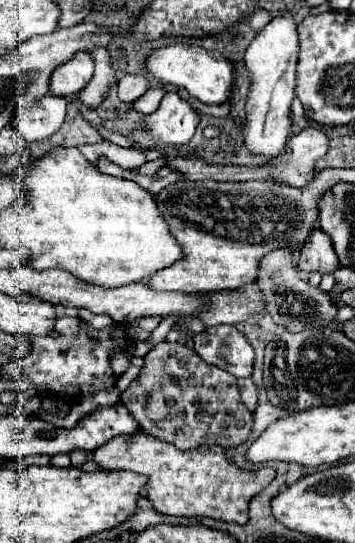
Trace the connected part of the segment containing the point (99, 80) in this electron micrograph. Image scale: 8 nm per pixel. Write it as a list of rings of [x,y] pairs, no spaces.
[[[94,49],[92,55],[94,55],[96,71],[94,71],[94,77],[88,83],[88,87],[82,93],[78,93],[78,99],[82,105],[96,109],[106,99],[112,85],[116,83],[116,71],[112,67],[112,57],[106,49]]]

